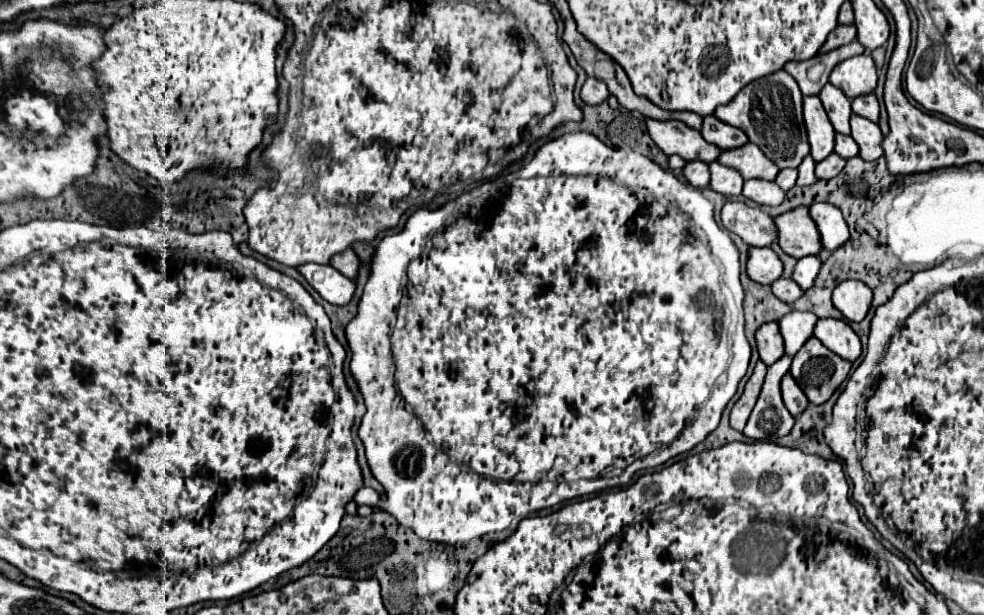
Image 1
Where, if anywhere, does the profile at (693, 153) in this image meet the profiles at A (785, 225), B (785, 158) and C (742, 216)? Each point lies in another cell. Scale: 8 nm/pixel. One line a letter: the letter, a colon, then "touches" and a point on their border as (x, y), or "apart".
A: apart
B: apart
C: apart

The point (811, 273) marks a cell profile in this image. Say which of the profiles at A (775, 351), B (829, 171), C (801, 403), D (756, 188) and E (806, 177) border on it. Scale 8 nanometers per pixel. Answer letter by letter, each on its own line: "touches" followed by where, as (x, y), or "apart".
A: apart
B: apart
C: apart
D: apart
E: apart

